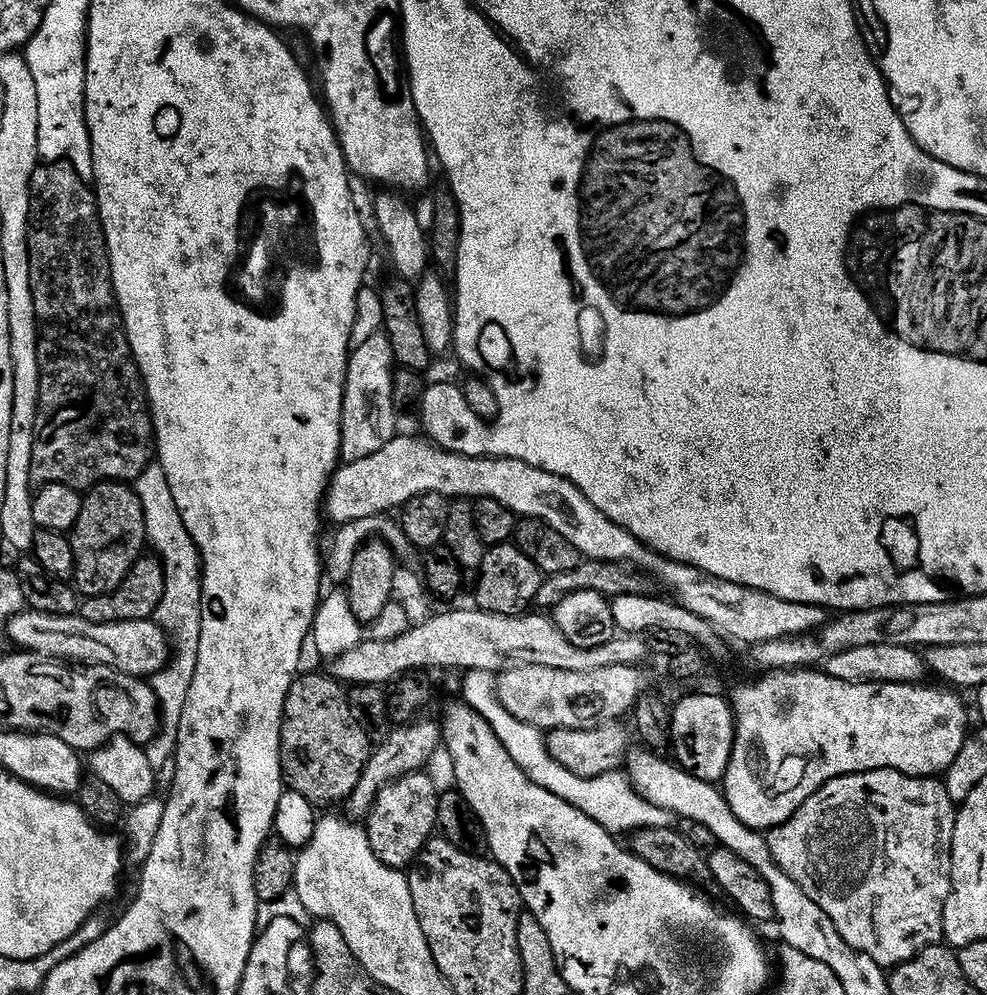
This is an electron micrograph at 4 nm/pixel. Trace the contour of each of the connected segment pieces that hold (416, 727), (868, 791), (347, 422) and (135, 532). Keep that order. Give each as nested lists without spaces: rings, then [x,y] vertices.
[[[417,718],[411,722],[401,723],[396,729],[381,742],[380,745],[373,747],[368,754],[368,761],[350,794],[342,801],[342,808],[351,819],[360,822],[368,815],[372,809],[374,798],[378,790],[391,780],[405,776],[407,772],[419,772],[425,767],[424,763],[435,754],[436,748],[442,744],[442,728],[439,723],[432,720]]]
[[[875,768],[869,772],[851,772],[838,778],[830,778],[810,798],[806,798],[786,818],[786,822],[769,828],[766,839],[770,846],[772,861],[775,862],[798,886],[802,886],[802,894],[810,894],[822,910],[831,918],[832,925],[838,930],[838,934],[857,952],[874,958],[874,962],[881,966],[895,966],[903,960],[908,960],[918,950],[922,950],[928,944],[937,943],[943,937],[942,914],[946,906],[946,898],[950,894],[950,870],[952,869],[952,831],[956,821],[956,808],[954,802],[945,790],[939,779],[930,776],[907,776],[893,768]]]
[[[383,331],[370,335],[366,342],[353,347],[348,354],[344,379],[344,397],[340,411],[340,460],[347,462],[374,454],[397,435],[397,409],[392,403],[394,359],[391,344]]]
[[[106,480],[83,493],[82,510],[70,533],[74,550],[74,587],[81,597],[106,595],[127,578],[132,564],[145,551],[143,510],[127,483]]]

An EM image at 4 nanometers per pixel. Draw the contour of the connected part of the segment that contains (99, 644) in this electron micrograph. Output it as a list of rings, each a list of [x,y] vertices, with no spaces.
[[[23,610],[6,621],[6,628],[17,649],[41,652],[65,662],[105,664],[131,676],[150,677],[167,664],[170,655],[168,635],[152,618],[92,622],[79,614],[63,616]]]

